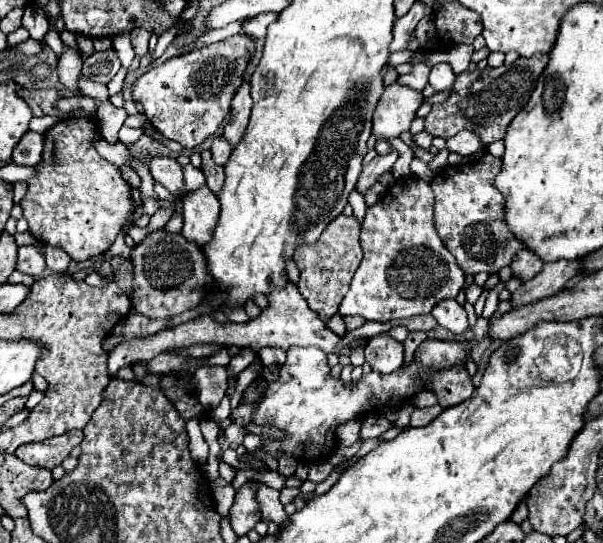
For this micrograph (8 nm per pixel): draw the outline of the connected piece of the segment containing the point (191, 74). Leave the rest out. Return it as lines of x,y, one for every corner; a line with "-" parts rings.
237,33
225,41
173,57
159,67
151,67
133,85
133,101
143,105
149,123
167,139
193,149
211,137
229,113
231,99
243,83
243,73
255,53
255,41

